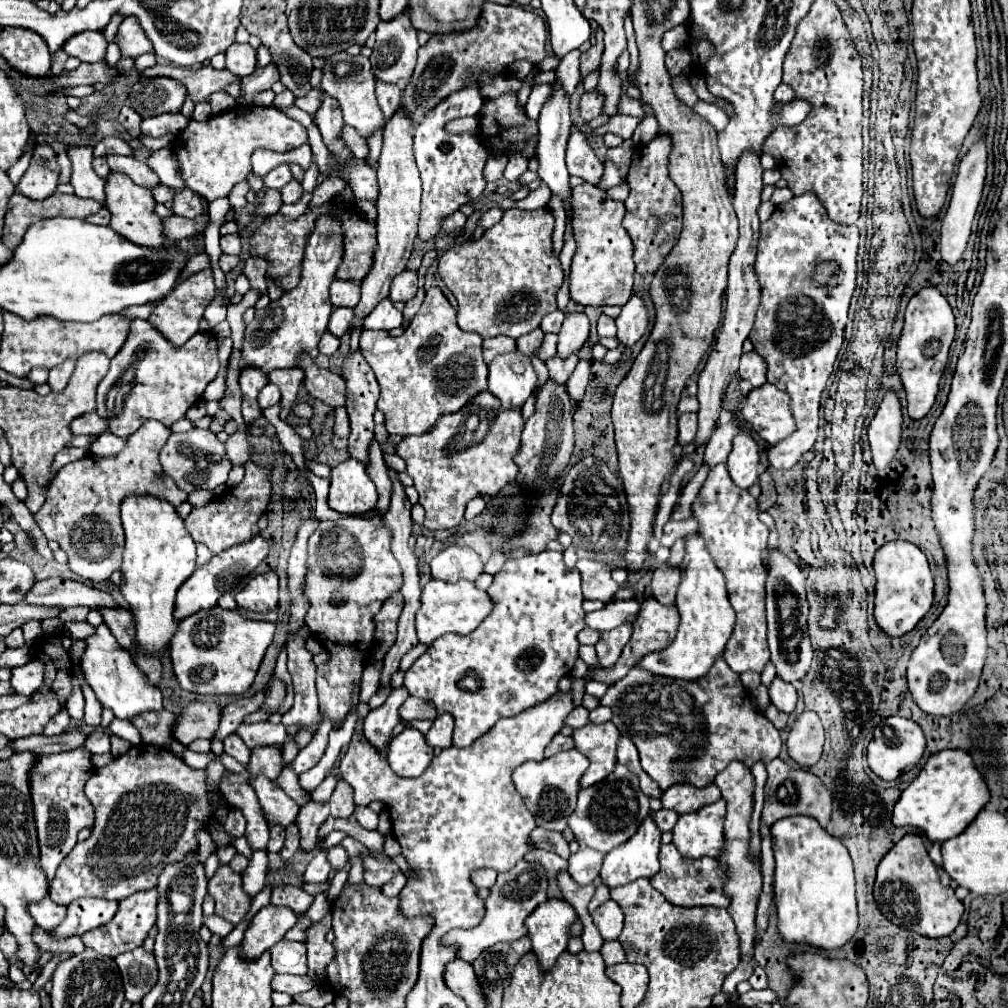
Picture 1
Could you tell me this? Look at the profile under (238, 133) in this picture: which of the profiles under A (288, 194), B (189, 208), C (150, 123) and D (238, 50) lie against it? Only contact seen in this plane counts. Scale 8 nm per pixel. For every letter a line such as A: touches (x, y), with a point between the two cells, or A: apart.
A: apart
B: touches (191, 190)
C: touches (186, 126)
D: apart

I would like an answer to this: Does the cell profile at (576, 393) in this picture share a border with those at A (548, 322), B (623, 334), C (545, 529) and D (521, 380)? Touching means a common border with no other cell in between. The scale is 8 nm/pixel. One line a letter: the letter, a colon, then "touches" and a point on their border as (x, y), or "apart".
A: apart
B: apart
C: touches (569, 394)
D: apart

